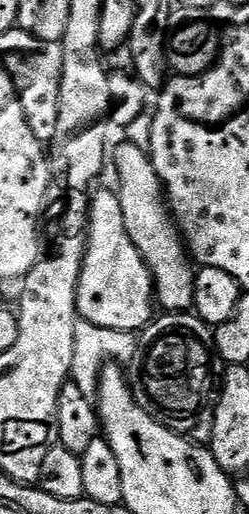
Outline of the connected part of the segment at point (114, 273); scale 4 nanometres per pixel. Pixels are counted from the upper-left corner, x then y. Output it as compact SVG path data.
M103 189L90 198L86 253L79 276L75 307L80 318L110 331L138 334L151 324L157 313L155 280L142 255L133 247L121 215L118 192Z

